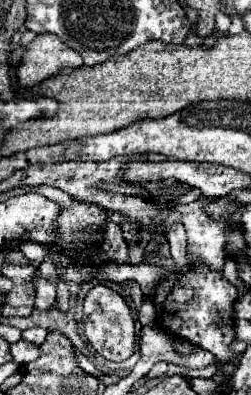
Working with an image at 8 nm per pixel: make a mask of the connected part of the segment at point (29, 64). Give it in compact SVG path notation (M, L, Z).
M36 35L36 39L26 47L22 61L18 65L16 77L20 87L34 87L34 83L42 83L44 79L64 71L82 67L80 53L66 47L54 35Z

